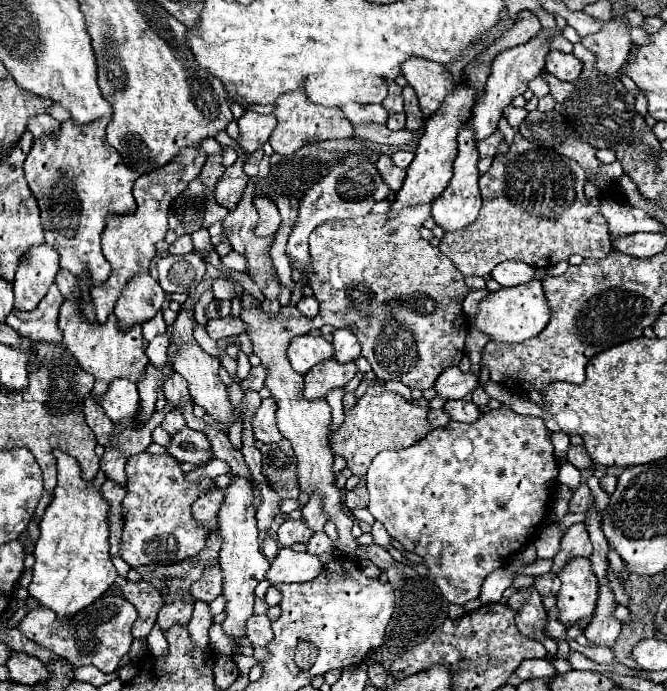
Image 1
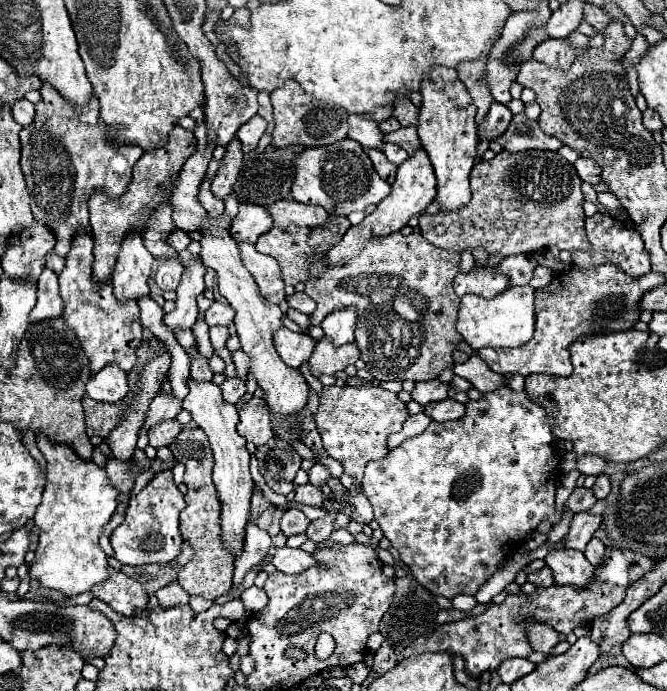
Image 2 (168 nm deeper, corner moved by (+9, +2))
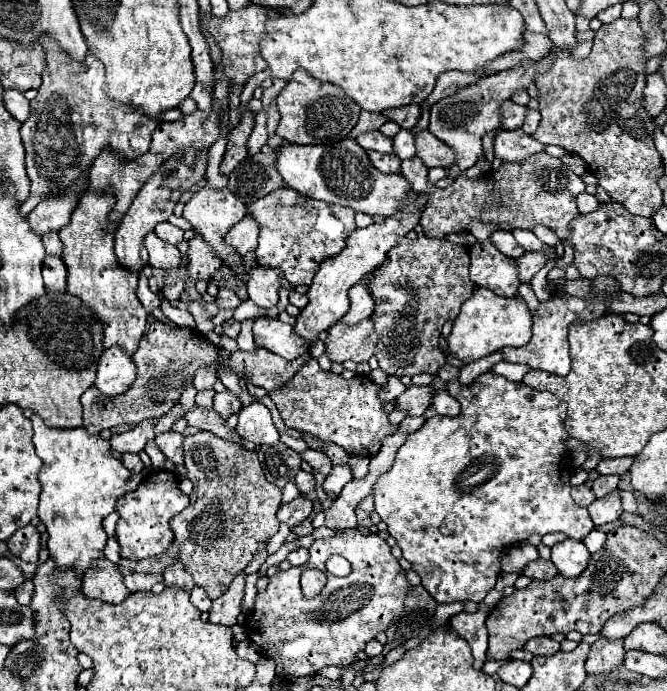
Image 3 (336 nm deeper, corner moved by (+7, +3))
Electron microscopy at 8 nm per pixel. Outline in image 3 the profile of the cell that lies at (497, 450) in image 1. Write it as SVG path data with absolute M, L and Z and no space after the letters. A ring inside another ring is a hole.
M491 371L479 375L471 385L461 385L461 391L455 395L455 399L461 405L461 413L457 417L431 417L423 423L421 429L417 429L397 451L395 463L389 473L383 473L379 481L375 483L373 495L375 495L375 511L379 513L381 521L387 523L389 533L395 537L397 545L403 551L403 557L413 565L413 571L421 577L423 587L429 591L429 595L437 603L453 603L453 601L475 601L481 603L483 597L487 595L489 589L495 587L497 575L501 573L499 569L499 555L531 535L547 535L547 533L565 533L571 539L585 539L589 531L593 531L593 521L587 513L585 507L577 507L573 497L571 497L571 485L569 485L569 463L567 463L567 447L565 441L569 439L569 433L565 431L565 409L567 403L559 401L555 395L549 391L535 391L527 387L525 383L513 383L505 377L499 377Z

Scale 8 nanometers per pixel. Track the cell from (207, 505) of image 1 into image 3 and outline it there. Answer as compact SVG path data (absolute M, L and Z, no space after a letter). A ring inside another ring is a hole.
M199 431L185 437L183 453L193 491L191 505L171 519L173 541L179 545L179 559L195 583L207 591L209 599L217 599L229 589L235 573L251 563L259 545L277 533L275 513L281 505L281 487L265 479L255 451L213 433Z

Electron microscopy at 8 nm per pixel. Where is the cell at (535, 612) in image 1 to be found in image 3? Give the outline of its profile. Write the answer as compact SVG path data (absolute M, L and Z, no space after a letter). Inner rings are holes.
M535 637L531 641L527 641L525 651L533 653L533 655L553 655L561 649L561 645L557 641L553 641L551 637Z

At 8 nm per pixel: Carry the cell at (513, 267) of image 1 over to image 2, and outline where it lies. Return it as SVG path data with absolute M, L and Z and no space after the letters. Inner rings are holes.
M521 254L521 256L507 256L507 258L503 258L499 262L497 272L505 274L509 278L511 286L523 286L523 284L529 284L535 266L537 266L537 260L533 256L531 258L527 258L525 254Z

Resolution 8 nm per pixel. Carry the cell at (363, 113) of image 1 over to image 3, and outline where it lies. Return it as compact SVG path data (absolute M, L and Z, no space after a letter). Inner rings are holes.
M369 131L357 137L357 143L363 149L373 149L373 151L381 151L381 153L393 153L393 141L389 137L383 137L381 131Z

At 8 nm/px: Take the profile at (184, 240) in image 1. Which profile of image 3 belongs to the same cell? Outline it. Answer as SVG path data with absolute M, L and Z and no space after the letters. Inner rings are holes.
M159 223L155 227L155 233L157 233L159 239L163 239L167 243L173 243L173 245L177 245L177 243L183 241L183 231L179 227L171 225L171 223Z

